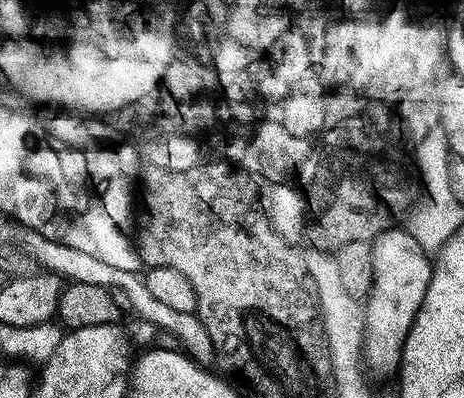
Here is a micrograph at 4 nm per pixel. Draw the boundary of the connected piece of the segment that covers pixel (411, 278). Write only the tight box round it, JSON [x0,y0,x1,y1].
[362,228,433,378]

